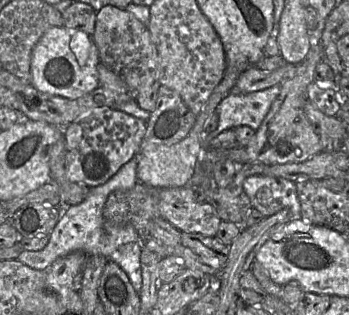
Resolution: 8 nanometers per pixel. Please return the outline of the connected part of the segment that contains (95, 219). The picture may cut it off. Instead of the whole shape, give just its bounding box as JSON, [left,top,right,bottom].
[18,157,142,293]

